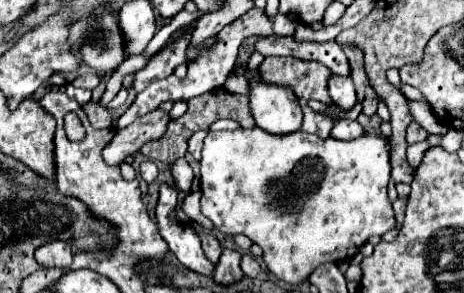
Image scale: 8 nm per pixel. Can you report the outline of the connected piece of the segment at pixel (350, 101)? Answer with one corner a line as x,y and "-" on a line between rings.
332,75
332,81
328,85
328,91
330,91
330,97
332,101
344,109
344,111
350,111
354,105
356,105
356,89
354,89
354,83
350,77
340,77
340,75

